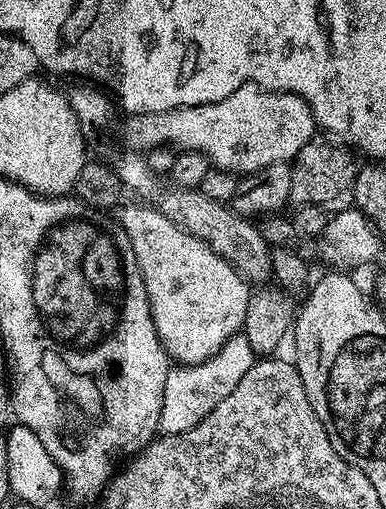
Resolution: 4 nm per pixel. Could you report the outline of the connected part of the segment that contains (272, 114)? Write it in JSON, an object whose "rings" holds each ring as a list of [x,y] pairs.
{"rings":[[[242,86],[224,98],[216,98],[209,104],[182,106],[169,112],[132,114],[126,119],[123,130],[128,142],[136,151],[146,152],[158,146],[170,146],[176,151],[201,152],[211,161],[216,170],[227,170],[231,174],[246,176],[264,170],[269,164],[291,162],[311,138],[316,137],[315,117],[309,104],[296,94],[283,94],[280,90],[261,90],[258,86]]]}

